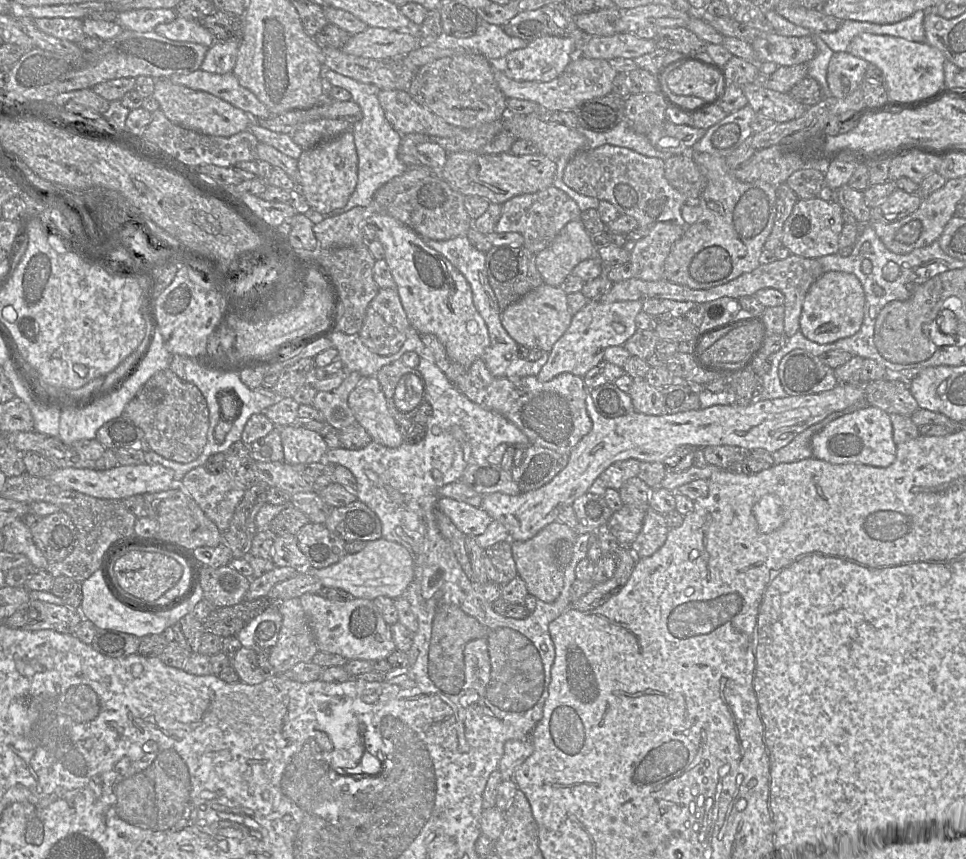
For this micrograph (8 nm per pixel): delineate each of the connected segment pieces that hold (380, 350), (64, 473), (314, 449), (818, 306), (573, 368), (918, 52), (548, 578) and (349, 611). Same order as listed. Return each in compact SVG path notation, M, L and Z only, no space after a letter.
M379 289L369 303L359 331L362 342L375 354L396 354L407 339L410 326L397 290Z
M160 464L117 465L107 470L88 468L56 468L47 477L51 482L63 489L73 490L82 494L101 499L123 500L137 494L155 493L172 487L181 487L182 481L176 482L174 471Z
M294 425L279 429L284 461L292 466L320 462L329 449L325 439L315 431Z
M848 272L823 273L805 295L800 315L800 331L816 343L826 344L855 334L864 317L865 295L858 278Z
M589 300L573 317L570 326L553 345L549 358L537 375L541 382L547 382L561 373L571 373L580 377L604 360L606 348L623 346L636 332L635 318L642 310L642 302L620 301L603 303Z
M862 33L853 38L847 52L877 66L883 73L883 86L889 101L914 101L926 97L944 85L943 53L927 42L901 37Z
M556 520L527 541L510 541L517 573L524 580L530 595L547 603L556 601L564 586L565 569L561 569L557 564L554 556L554 546L559 540L568 540L574 544L577 536L575 529Z
M318 594L300 597L319 651L338 654L347 660L379 661L395 650L390 626L384 621L373 600L332 601Z

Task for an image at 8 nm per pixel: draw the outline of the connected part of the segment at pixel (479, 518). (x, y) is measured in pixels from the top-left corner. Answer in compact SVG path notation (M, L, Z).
M440 497L437 508L466 536L483 534L492 521L482 508L452 498Z

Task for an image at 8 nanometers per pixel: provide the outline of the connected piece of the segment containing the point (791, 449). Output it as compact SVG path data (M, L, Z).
M859 402L856 405L851 406L843 411L834 412L828 415L822 421L808 427L806 430L798 434L787 445L771 453L773 456L774 464L790 463L813 457L811 448L811 440L813 436L837 417L851 412L857 408L864 407L865 405L868 405L868 403Z

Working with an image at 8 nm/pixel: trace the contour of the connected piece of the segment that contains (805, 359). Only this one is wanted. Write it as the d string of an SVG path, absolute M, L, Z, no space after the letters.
M794 349L782 358L778 375L788 396L816 394L838 384L834 369L803 349Z

